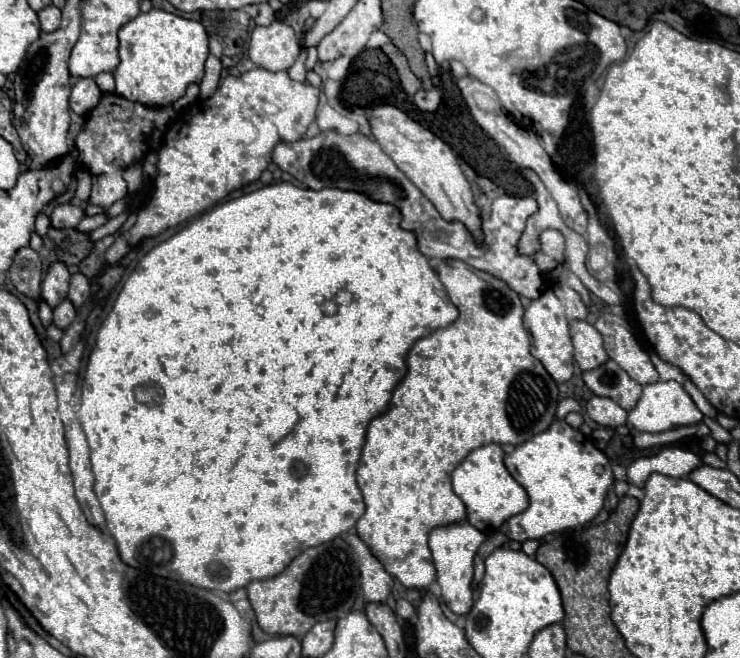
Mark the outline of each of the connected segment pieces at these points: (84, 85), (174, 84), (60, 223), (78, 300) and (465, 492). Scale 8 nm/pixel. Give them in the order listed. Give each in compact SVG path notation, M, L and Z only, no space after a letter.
M80 78L74 86L72 86L72 96L70 96L70 108L84 116L86 112L94 110L98 106L102 98L102 92L98 88L98 84L92 78Z
M164 10L138 14L118 32L120 64L114 70L116 94L140 102L150 108L160 108L184 96L186 88L200 82L204 76L204 60L208 56L208 34L200 22L180 18Z
M60 204L52 212L54 228L76 228L78 222L84 218L84 210L74 204Z
M74 274L70 278L70 292L68 292L68 298L72 300L72 304L76 308L80 308L90 296L90 280L84 276L84 274Z
M486 444L472 450L452 472L452 488L466 506L466 520L480 532L498 530L510 516L520 514L528 506L526 490L510 476L504 466L504 452L500 444Z

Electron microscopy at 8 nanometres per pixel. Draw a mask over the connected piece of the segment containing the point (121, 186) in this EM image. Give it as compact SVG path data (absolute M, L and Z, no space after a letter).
M92 176L92 192L88 204L98 204L102 208L112 206L114 202L126 196L126 182L122 176Z

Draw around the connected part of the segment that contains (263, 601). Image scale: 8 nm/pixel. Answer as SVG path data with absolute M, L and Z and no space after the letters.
M334 538L304 550L276 578L250 582L246 592L264 632L302 638L316 622L342 618L354 608L354 602L362 596L358 560L344 538Z

